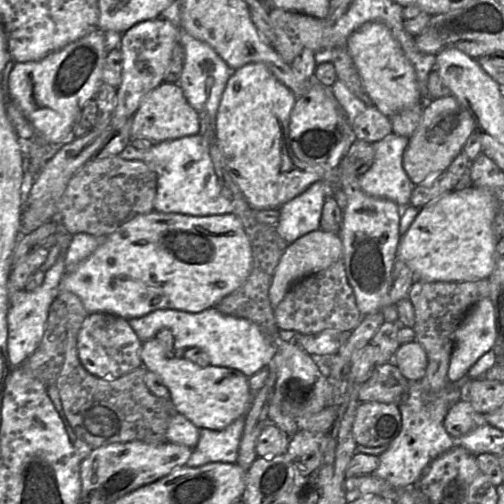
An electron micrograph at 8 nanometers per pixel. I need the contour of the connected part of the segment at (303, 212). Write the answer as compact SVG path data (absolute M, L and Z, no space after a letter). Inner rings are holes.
M325 181L315 182L279 208L279 220L275 227L288 244L320 229L324 201L327 196L331 196L330 186Z

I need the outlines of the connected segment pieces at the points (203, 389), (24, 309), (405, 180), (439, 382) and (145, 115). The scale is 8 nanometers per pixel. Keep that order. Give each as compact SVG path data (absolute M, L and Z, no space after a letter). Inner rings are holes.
M156 338L142 343L142 366L157 374L169 389L175 410L199 429L223 430L247 413L252 394L248 377L238 370L208 365L199 366L185 358L170 358Z
M64 256L44 273L43 284L34 291L22 290L10 296L7 314L8 338L7 353L13 367L22 365L39 346L45 331L50 306L57 298L61 280L65 274Z
M391 132L372 144L375 152L373 164L358 179L365 194L391 200L401 208L410 204L415 185L403 168L403 153L409 140Z
M414 279L408 294L413 305L416 341L427 356L427 368L421 381L427 390L438 393L450 384L448 369L455 345L455 334L468 311L481 299L489 297L490 285L487 279L463 282L429 282Z
M162 82L142 100L131 118L131 137L146 138L154 143L193 136L200 131L199 117L176 83Z

